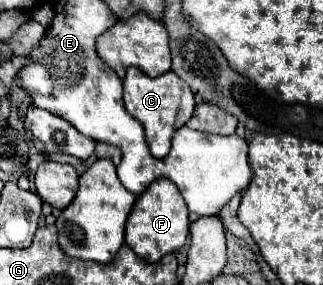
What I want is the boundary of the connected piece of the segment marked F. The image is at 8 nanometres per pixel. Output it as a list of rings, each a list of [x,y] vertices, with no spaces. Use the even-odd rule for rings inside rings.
[[[157,180],[157,184],[151,184],[135,202],[125,228],[125,242],[129,248],[143,258],[145,262],[157,262],[165,254],[177,252],[189,234],[189,218],[187,218],[185,200],[181,200],[181,192],[173,188],[167,180]]]

